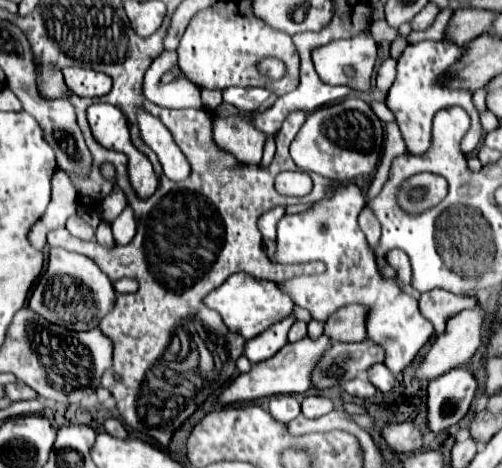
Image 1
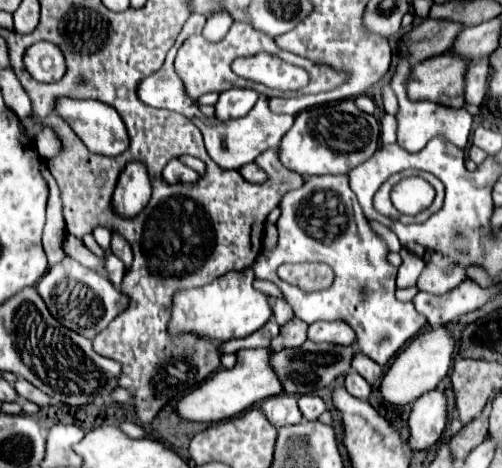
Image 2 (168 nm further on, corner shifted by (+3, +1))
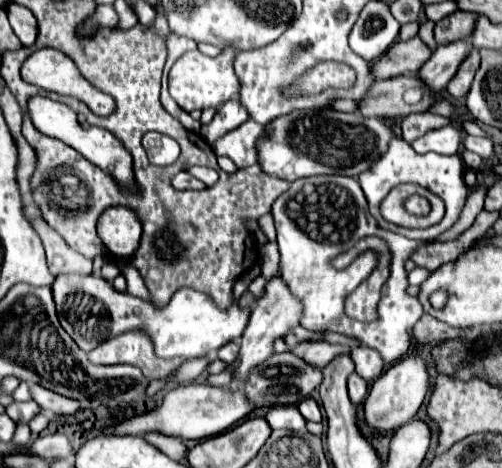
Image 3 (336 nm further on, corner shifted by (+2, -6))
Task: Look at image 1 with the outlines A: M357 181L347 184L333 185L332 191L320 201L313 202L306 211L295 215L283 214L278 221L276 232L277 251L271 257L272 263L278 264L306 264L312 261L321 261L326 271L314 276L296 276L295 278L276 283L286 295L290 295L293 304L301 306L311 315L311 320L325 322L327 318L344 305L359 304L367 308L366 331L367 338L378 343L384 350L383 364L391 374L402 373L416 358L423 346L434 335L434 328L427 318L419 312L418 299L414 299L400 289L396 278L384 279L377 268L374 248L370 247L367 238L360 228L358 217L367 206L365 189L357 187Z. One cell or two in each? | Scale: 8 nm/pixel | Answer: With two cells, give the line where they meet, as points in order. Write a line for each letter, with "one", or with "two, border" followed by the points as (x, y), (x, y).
A: one

